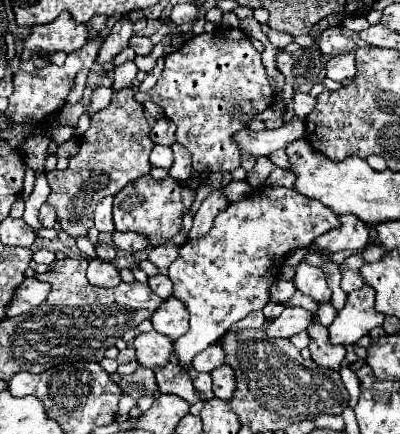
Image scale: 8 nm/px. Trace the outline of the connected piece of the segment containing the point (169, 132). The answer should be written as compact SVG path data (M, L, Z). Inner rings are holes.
M159 118L151 132L149 132L153 144L163 144L163 146L171 146L175 142L175 124L171 124L171 120L167 118Z

